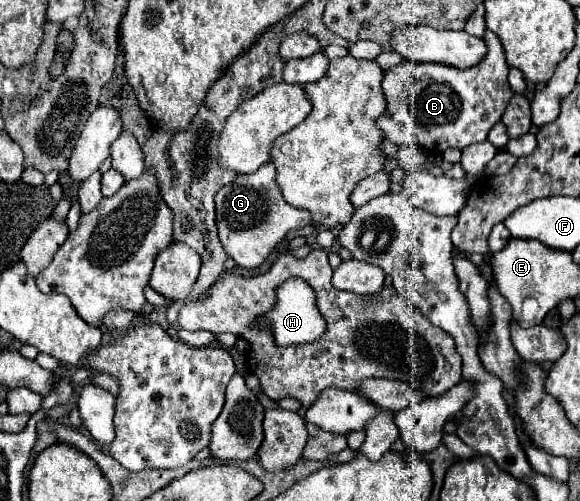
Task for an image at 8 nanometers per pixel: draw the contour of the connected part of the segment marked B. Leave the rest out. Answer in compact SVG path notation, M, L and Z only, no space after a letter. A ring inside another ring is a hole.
M485 31L483 41L489 53L471 69L455 69L439 63L403 61L401 65L385 71L381 89L387 101L383 115L377 119L377 127L383 139L403 145L419 145L431 153L443 153L445 149L463 149L471 143L487 139L491 127L501 119L513 91L507 83L509 65L501 51L501 43L495 33Z

